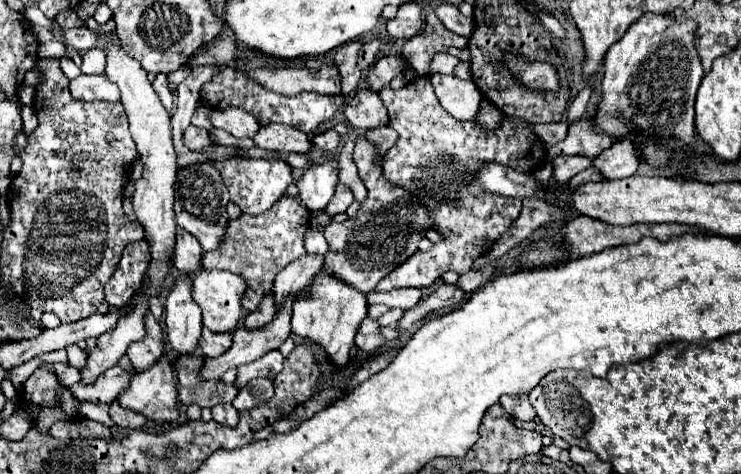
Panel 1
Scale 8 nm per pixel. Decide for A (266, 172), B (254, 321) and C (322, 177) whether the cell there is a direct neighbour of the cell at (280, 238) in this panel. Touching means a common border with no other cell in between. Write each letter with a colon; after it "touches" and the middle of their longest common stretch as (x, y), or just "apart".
A: touches (265, 210)
B: touches (258, 303)
C: touches (303, 204)

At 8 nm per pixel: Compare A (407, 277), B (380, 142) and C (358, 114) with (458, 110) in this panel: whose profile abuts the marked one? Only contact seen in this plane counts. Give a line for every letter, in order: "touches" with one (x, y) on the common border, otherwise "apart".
A: touches (442, 105)
B: apart
C: apart

